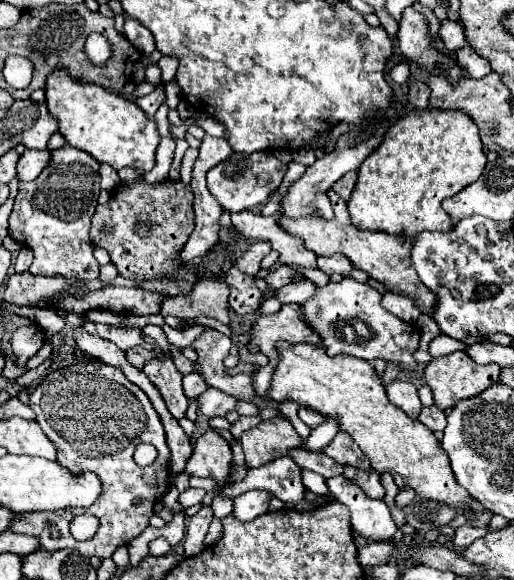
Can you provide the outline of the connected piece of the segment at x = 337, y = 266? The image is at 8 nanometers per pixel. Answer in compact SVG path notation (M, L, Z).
M332 254L332 256L318 256L316 258L316 266L318 270L322 270L324 274L342 274L348 276L352 272L352 264L348 264L346 256L340 254Z

